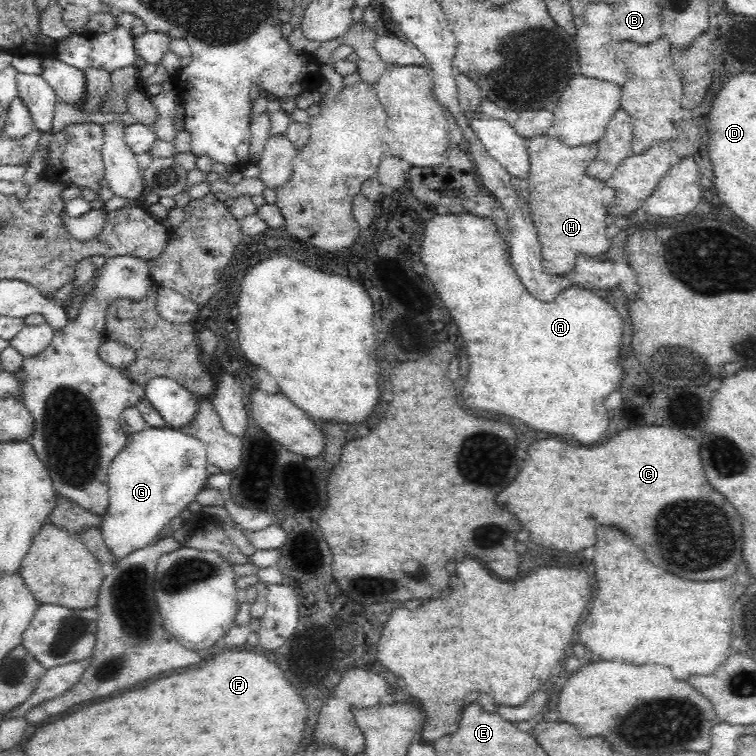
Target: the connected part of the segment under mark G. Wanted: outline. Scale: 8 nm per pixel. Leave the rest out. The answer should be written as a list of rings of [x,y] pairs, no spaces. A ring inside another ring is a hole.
[[[147,426],[144,430],[127,437],[124,448],[112,459],[107,470],[109,507],[100,528],[115,560],[122,560],[131,552],[150,545],[153,537],[159,534],[164,526],[175,524],[178,514],[205,488],[209,475],[206,471],[209,464],[207,454],[206,447],[197,438],[170,426],[162,428]]]

